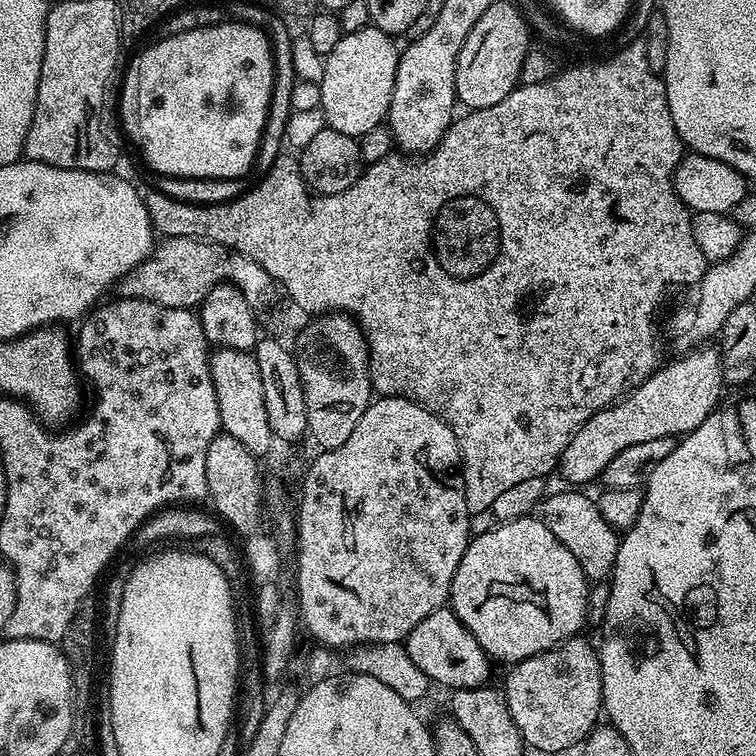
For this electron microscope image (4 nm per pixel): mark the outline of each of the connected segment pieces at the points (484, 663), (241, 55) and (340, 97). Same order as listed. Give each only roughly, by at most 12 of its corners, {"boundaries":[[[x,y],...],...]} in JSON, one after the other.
{"boundaries":[[[445,606],[403,646],[433,685],[482,688],[493,661]],[[263,27],[156,40],[120,116],[160,176],[240,180],[272,100]],[[371,26],[323,57],[327,127],[359,138],[385,123],[400,61]]]}

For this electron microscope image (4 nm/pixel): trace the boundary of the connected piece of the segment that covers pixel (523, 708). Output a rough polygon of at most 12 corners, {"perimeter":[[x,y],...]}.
{"perimeter":[[581,638],[502,683],[529,749],[564,752],[602,716],[600,654]]}

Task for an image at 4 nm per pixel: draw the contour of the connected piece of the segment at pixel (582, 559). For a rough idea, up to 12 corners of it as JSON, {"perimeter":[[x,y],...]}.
{"perimeter":[[566,488],[540,516],[592,582],[611,575],[621,539],[596,500]]}

